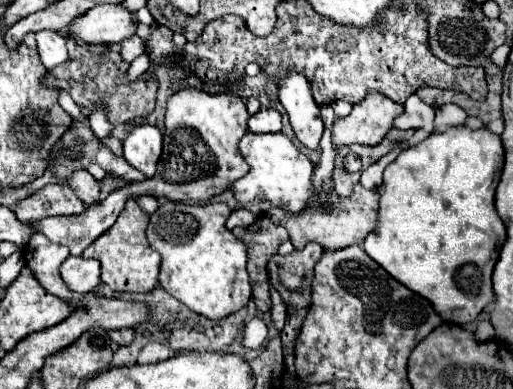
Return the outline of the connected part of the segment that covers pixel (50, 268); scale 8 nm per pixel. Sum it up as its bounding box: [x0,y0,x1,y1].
[23,234,73,302]

